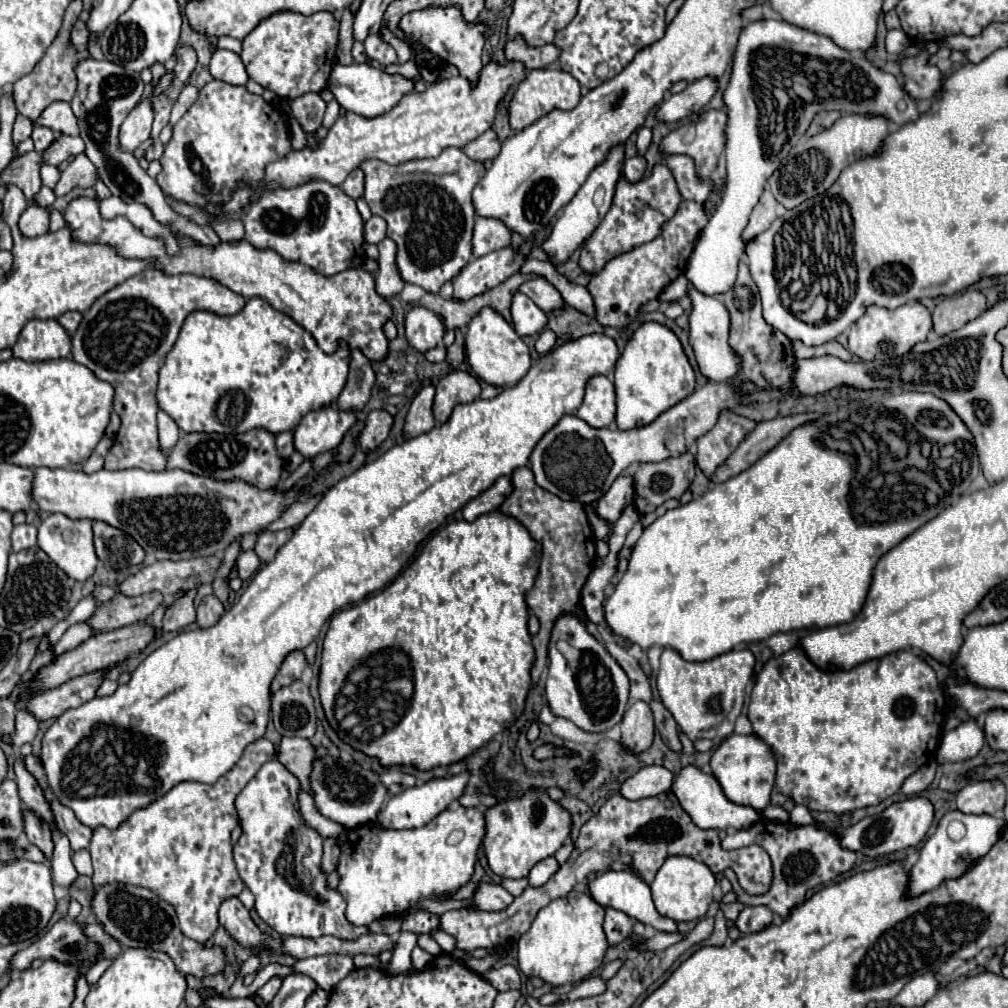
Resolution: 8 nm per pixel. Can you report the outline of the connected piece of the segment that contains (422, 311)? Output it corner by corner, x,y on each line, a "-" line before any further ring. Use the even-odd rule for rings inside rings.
414,306
406,314
406,340
418,352
428,352
438,346
444,336
444,324
440,316
428,308

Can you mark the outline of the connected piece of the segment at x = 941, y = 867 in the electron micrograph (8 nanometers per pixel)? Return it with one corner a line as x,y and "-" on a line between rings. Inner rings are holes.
950,810
946,812
938,826
934,828
934,832
928,836
928,840
924,842
922,850
920,850
920,858
918,862
910,868
910,874
908,874
908,888
906,888
906,896
908,898
914,898
914,896
920,896
924,892
930,892
932,888
940,886
944,880
952,880
952,878
960,878
964,872
968,872
968,868
972,868
972,864
976,860
980,860
982,856
988,854
988,850
992,848
992,844
996,844
996,840
1000,838
1004,830
1004,818
994,818
994,816
988,816
988,814
982,814
982,816
974,816
974,814
964,814
960,810
-
952,820
960,820
964,826
966,826
966,836
958,842
950,840
948,834
946,834
946,828

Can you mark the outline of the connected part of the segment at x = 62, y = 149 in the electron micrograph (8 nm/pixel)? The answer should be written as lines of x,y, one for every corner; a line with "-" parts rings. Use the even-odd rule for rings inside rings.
60,134
56,136
56,140
50,144
48,150
44,150
42,154
42,162
44,164
54,164
58,166
60,162
68,160
70,156
76,156
84,152
84,140
80,136
66,136
66,134

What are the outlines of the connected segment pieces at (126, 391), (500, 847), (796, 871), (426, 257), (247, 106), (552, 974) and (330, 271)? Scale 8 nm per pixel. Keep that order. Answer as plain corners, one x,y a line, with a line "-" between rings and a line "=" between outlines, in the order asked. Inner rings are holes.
148,268
100,296
92,308
82,314
82,322
72,334
72,358
90,368
100,380
114,386
114,412
122,420
104,468
164,470
166,456
158,448
156,432
156,384
164,358
172,350
180,326
190,312
208,310
230,316
240,312
244,304
244,296
212,278
196,274
164,274
158,268
=
528,790
518,798
508,798
504,802
498,802
496,806
486,810
486,838
484,838
484,852
488,858
488,864
494,874
500,878
526,878
534,864
540,860
554,856
556,850
570,838
570,814
554,800
548,798
546,790
=
762,818
748,830
728,832
728,836
721,841
721,846
725,850
736,850
736,848
750,846
750,844
762,846
772,858
774,880
772,880
770,890
762,896
748,896
740,888
736,874
732,869
726,869
723,874
730,880
738,902
748,904
748,906
758,906
758,904
768,906
774,914
778,914
782,918
788,918
788,912
792,912
792,908
796,908
798,904
804,902
806,892
810,888
816,888
824,882
834,880
836,876
840,876
844,872
850,872
856,862
856,854
848,848
842,848
840,838
830,828
820,826
820,824
794,826
794,824
780,824
780,822
770,822
770,820
=
446,148
438,158
412,160
398,166
366,160
360,164
366,174
364,200
368,202
372,214
382,216
388,222
388,238
398,246
398,270
402,278
410,284
422,286
426,292
436,294
444,282
450,282
472,258
472,230
474,230
474,206
472,190
484,176
482,162
468,158
460,148
=
212,80
200,90
198,100
194,106
180,118
180,122
174,126
172,138
166,144
164,156
160,158
162,172
156,176
158,186
162,192
170,194
176,200
182,200
186,204
204,206
208,212
216,214
218,210
214,204
228,200
228,194
232,192
234,184
240,178
254,178
256,188
262,186
264,166
268,162
284,158
292,150
290,146
290,132
288,132
288,118
284,112
276,110
272,104
264,102
262,96
250,94
244,86
230,86
222,80
=
568,894
552,900
542,908
530,930
518,938
518,966
530,978
538,976
552,986
576,984
588,978
604,962
608,950
606,934
602,930
604,908
588,894
=
322,180
306,182
298,188
276,188
264,192
242,218
246,240
254,248
278,252
288,262
300,262
322,276
334,276
348,268
360,268
364,254
364,220
356,202
342,188

